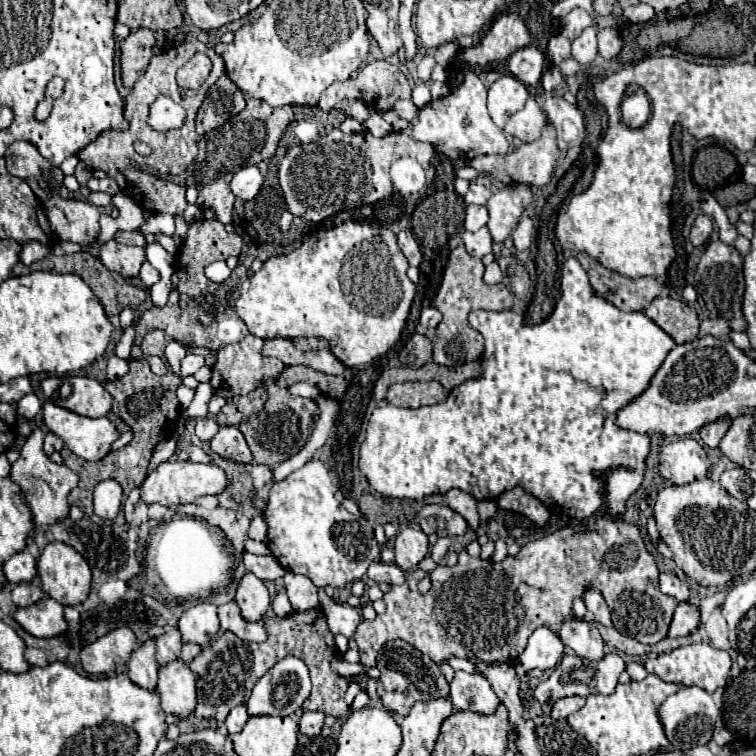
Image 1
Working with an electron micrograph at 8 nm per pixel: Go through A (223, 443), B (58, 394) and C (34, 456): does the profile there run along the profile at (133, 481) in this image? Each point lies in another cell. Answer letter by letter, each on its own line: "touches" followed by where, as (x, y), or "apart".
A: apart
B: touches (110, 394)
C: touches (77, 484)

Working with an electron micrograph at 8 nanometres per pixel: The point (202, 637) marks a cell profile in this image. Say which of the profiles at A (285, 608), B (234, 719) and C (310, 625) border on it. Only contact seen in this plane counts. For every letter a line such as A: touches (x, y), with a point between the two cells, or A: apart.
A: apart
B: apart
C: touches (211, 640)

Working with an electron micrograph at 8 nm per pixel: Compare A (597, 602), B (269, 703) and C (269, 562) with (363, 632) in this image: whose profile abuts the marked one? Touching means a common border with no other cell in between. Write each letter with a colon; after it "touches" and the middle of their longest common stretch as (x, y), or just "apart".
A: touches (604, 598)
B: apart
C: apart

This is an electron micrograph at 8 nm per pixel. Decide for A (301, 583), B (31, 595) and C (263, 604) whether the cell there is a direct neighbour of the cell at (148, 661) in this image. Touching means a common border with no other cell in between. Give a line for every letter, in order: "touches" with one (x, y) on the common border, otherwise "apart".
A: apart
B: apart
C: apart

